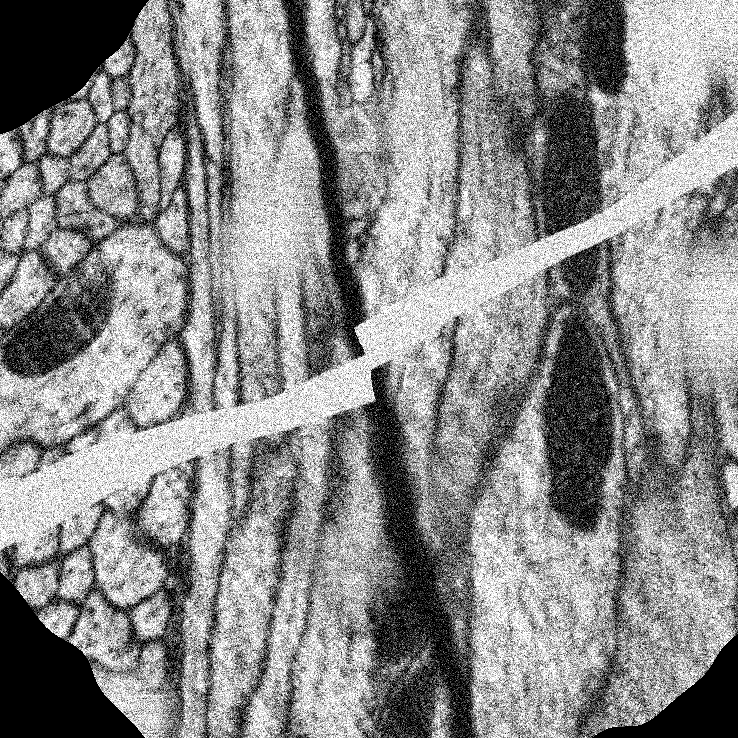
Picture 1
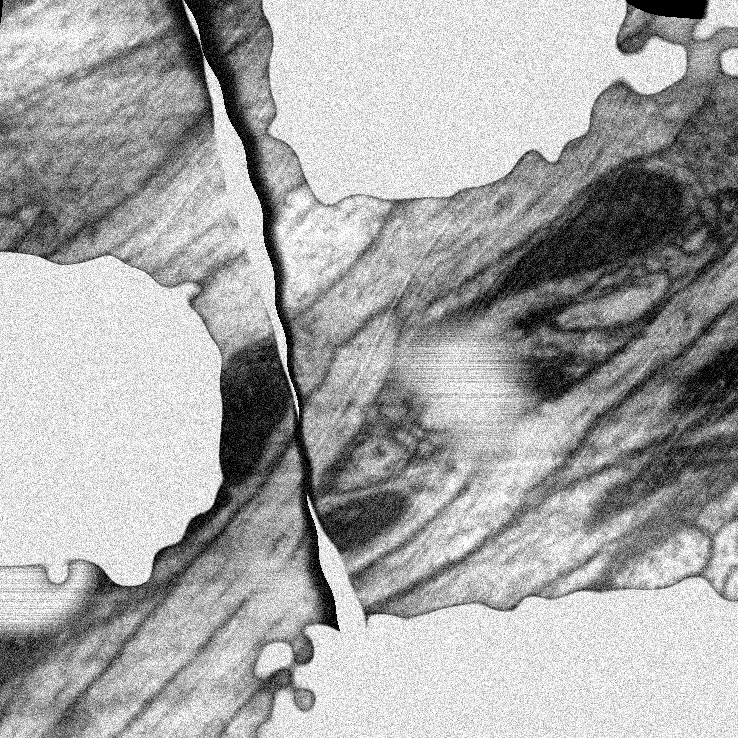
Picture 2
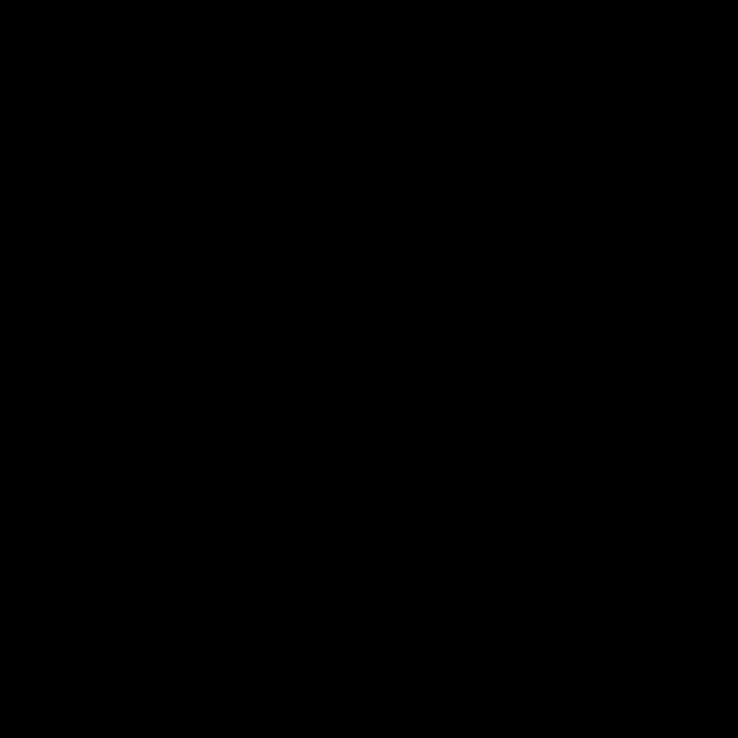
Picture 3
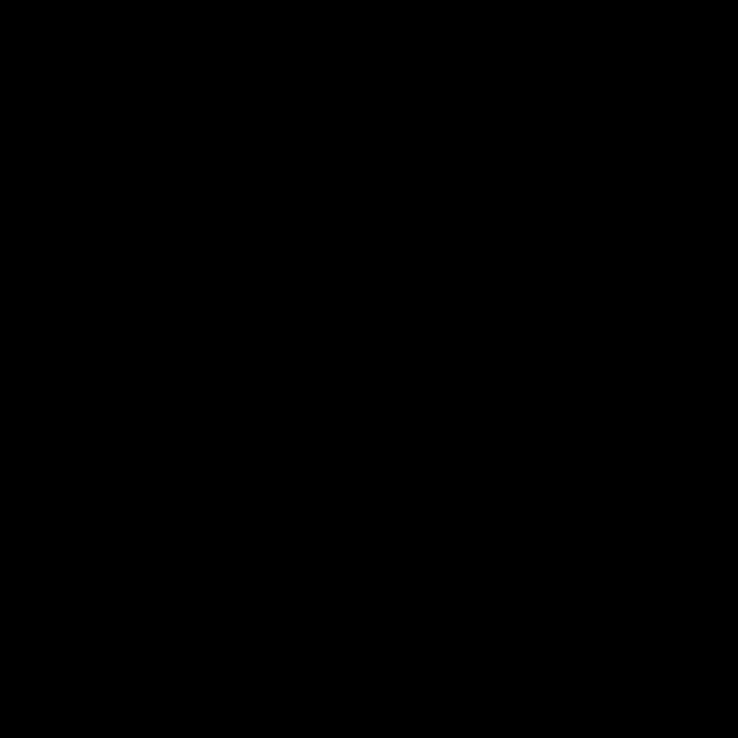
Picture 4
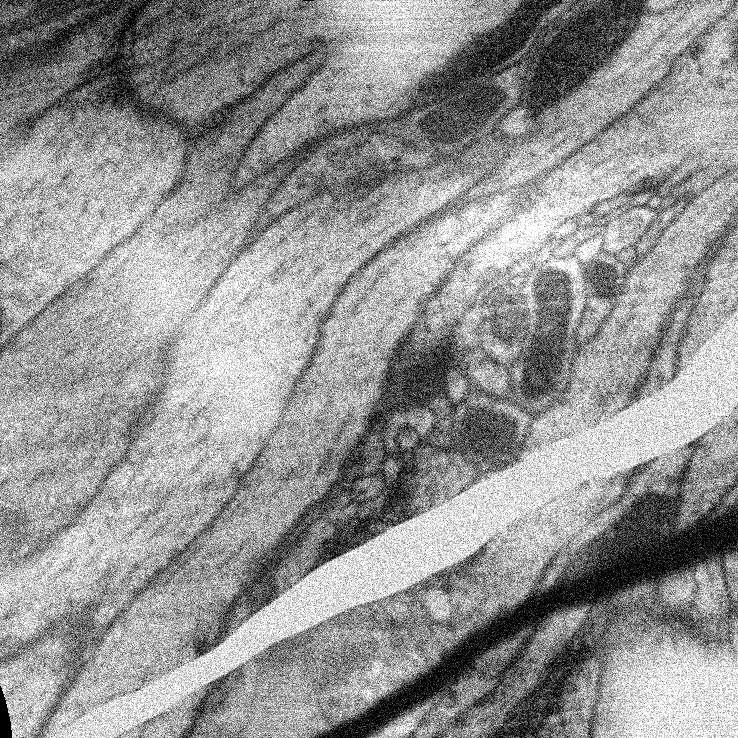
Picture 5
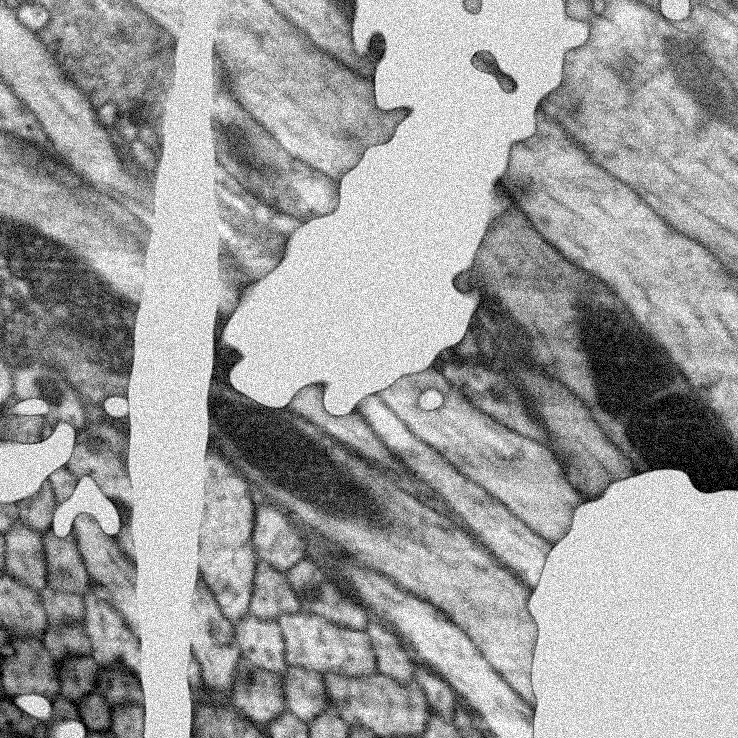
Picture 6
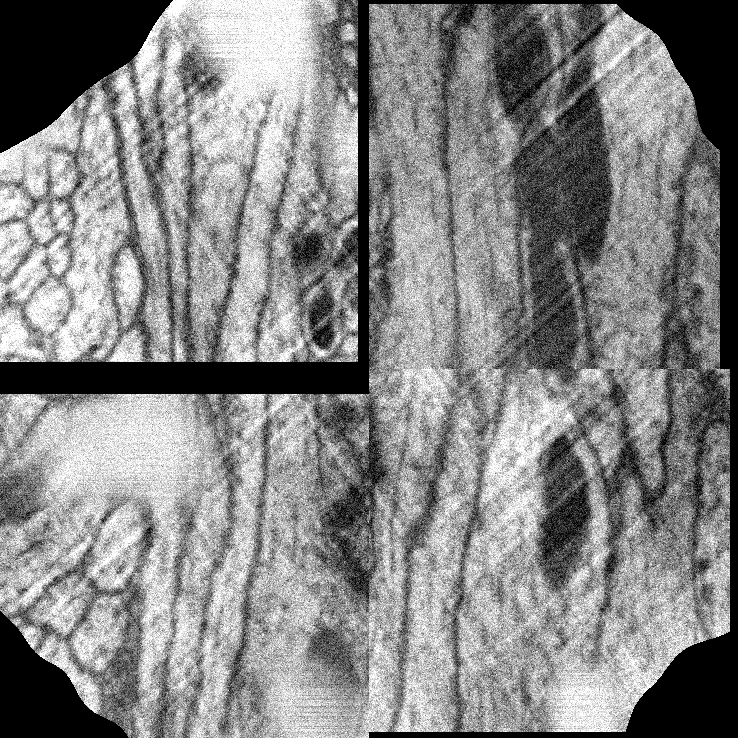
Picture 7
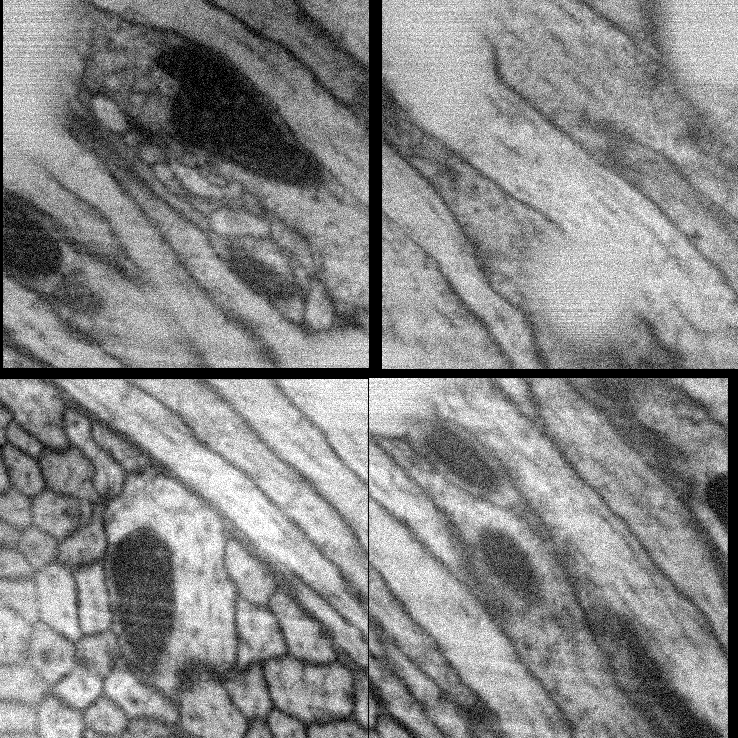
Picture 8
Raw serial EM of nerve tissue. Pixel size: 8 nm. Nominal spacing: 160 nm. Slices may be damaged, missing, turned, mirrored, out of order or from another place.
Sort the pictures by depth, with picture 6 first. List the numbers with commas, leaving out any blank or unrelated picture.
6, 2, 8, 1, 7, 5

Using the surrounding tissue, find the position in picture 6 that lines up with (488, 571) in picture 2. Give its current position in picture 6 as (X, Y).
(373, 504)

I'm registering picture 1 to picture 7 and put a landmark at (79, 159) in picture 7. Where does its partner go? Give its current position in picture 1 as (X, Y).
(129, 46)

